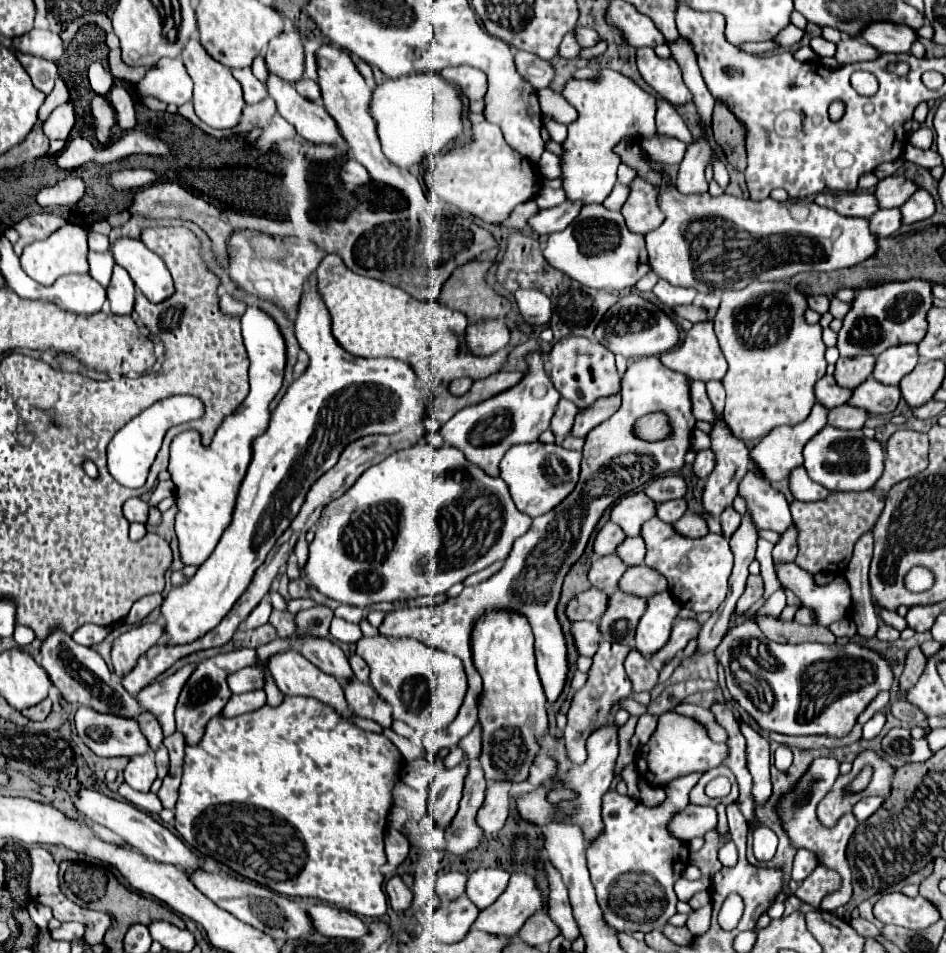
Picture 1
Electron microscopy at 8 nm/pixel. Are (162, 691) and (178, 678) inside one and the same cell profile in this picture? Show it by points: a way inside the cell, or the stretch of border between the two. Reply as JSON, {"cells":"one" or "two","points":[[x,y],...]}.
{"cells":"one","points":[[170,686]]}

